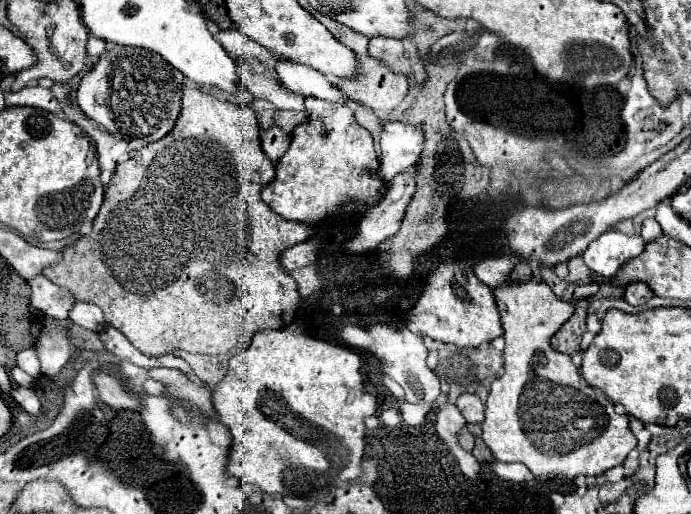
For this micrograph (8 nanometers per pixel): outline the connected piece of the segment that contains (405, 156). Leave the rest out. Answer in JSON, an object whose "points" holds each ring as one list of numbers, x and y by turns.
{"points":[[387,123,381,133,381,161,379,167,369,171,373,177,389,183,397,173,413,167,421,155,425,135,415,125]]}

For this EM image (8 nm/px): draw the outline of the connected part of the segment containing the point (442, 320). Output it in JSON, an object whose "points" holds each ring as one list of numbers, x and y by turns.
{"points":[[443,261,435,265,415,307,409,311,406,327,421,337,433,337,457,347,479,347,503,335,493,287,481,283,473,267,463,261]]}

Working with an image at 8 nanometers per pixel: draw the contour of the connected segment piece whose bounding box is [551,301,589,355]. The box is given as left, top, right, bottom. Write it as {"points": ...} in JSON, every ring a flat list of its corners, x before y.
{"points":[[579,301,579,303,575,305,573,317,571,317,567,323,563,323,563,327,553,335,551,345,553,345,559,353,573,355,573,353,579,353,579,351,581,351,581,349,579,349,581,337,583,337,583,333,587,331,587,329,585,329,587,307,589,307,587,301]]}

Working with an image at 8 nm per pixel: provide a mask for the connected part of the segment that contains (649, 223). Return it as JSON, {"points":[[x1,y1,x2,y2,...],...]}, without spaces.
{"points":[[645,219,643,221,643,231,641,231,641,237,649,243,653,239,657,239,657,235,661,235,661,227,655,219]]}

